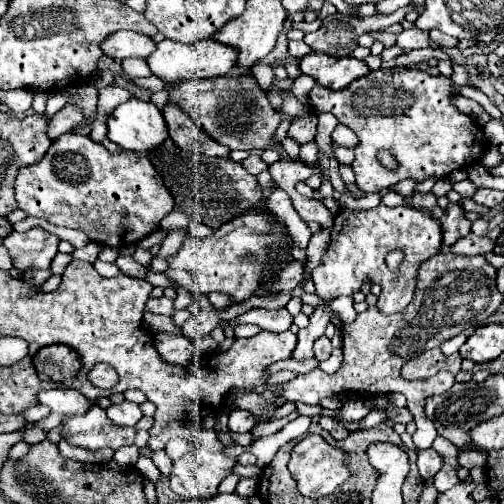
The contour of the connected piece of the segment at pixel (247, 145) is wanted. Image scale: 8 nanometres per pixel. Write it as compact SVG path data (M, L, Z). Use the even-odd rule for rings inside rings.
M236 74L208 80L182 80L170 86L168 102L178 104L202 132L206 132L218 144L230 150L254 150L254 148L280 148L272 144L272 132L280 124L280 114L272 108L266 92L258 86L252 74Z

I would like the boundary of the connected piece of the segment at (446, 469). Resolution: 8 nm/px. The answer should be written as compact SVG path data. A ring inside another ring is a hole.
M442 466L440 472L434 476L434 486L438 492L446 492L446 490L454 488L456 484L460 484L460 480L458 480L456 470L452 466Z

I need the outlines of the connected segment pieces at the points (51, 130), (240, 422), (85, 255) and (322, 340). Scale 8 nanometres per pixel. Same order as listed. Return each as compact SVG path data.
M68 104L60 112L56 112L52 118L48 118L48 130L46 130L46 134L48 134L50 140L56 140L58 136L62 136L62 134L70 132L72 128L76 128L82 120L84 120L82 112L76 106Z
M232 410L228 416L230 432L250 432L256 424L256 416L246 410Z
M90 242L88 246L84 246L84 248L80 248L80 250L74 250L74 252L72 252L72 258L94 264L94 262L96 262L96 258L98 258L98 252L100 252L100 250L102 250L102 246L100 246L100 244Z
M320 336L316 342L314 342L314 358L316 360L326 360L332 352L332 344L326 336Z

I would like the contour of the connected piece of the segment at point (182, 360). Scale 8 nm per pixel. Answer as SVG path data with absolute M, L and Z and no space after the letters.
M156 334L154 336L154 344L156 350L160 354L160 358L168 364L176 364L176 366L186 366L186 348L192 352L194 346L184 338L184 336L170 336L170 334Z

